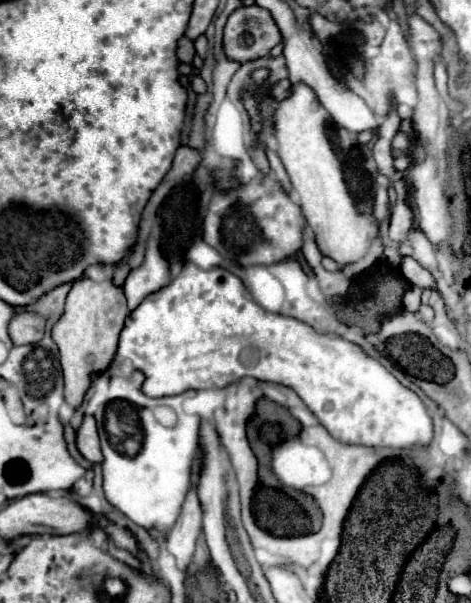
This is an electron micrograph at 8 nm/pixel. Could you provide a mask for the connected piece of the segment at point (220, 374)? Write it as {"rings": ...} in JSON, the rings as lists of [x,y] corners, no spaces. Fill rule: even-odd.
{"rings":[[[187,263],[171,285],[147,295],[125,319],[115,359],[101,373],[101,377],[109,381],[111,369],[125,359],[131,359],[133,367],[145,375],[141,389],[149,397],[179,395],[189,389],[221,389],[243,377],[253,377],[257,381],[293,389],[315,413],[319,423],[343,443],[413,447],[427,445],[433,437],[431,415],[421,399],[411,389],[403,387],[379,361],[367,357],[357,345],[337,335],[319,335],[313,327],[299,319],[265,311],[259,303],[249,299],[243,281],[227,269],[217,267],[205,271],[193,263]]]}

